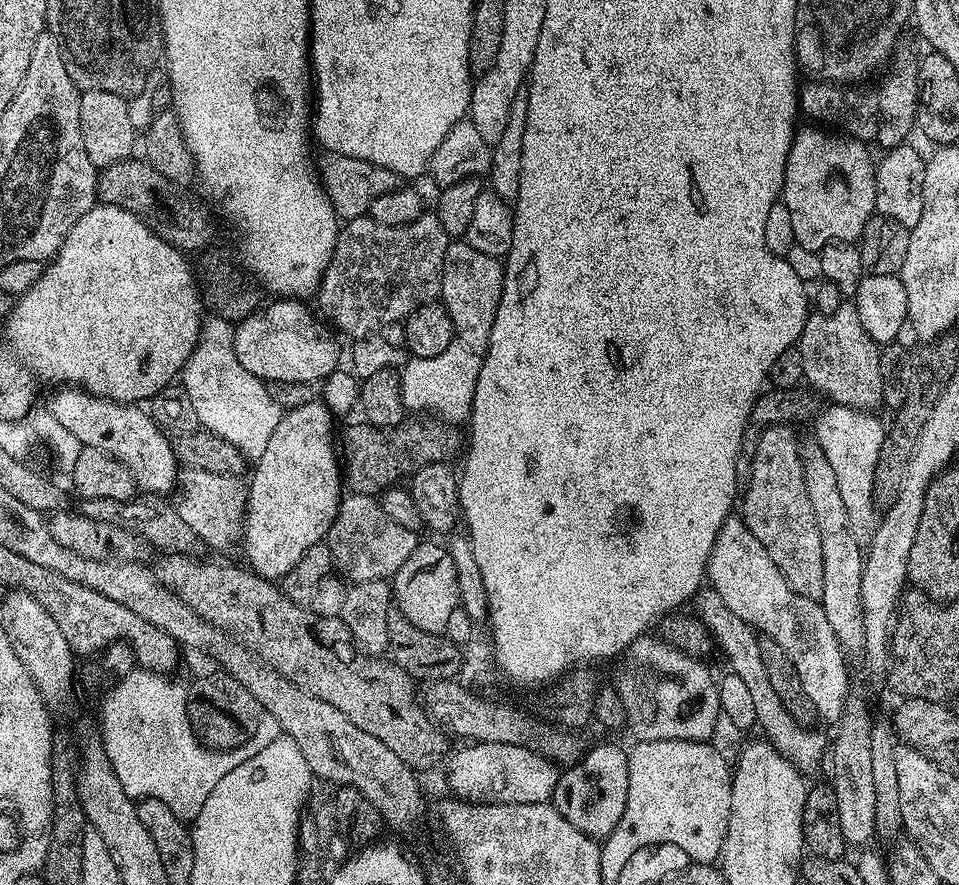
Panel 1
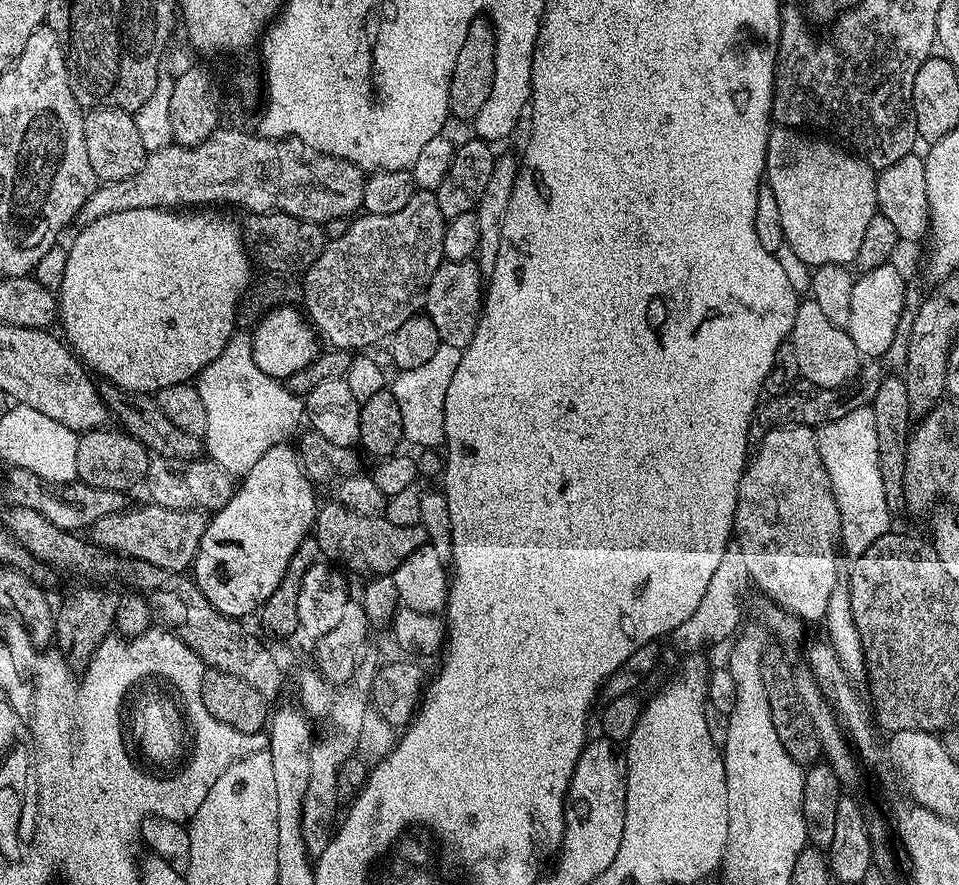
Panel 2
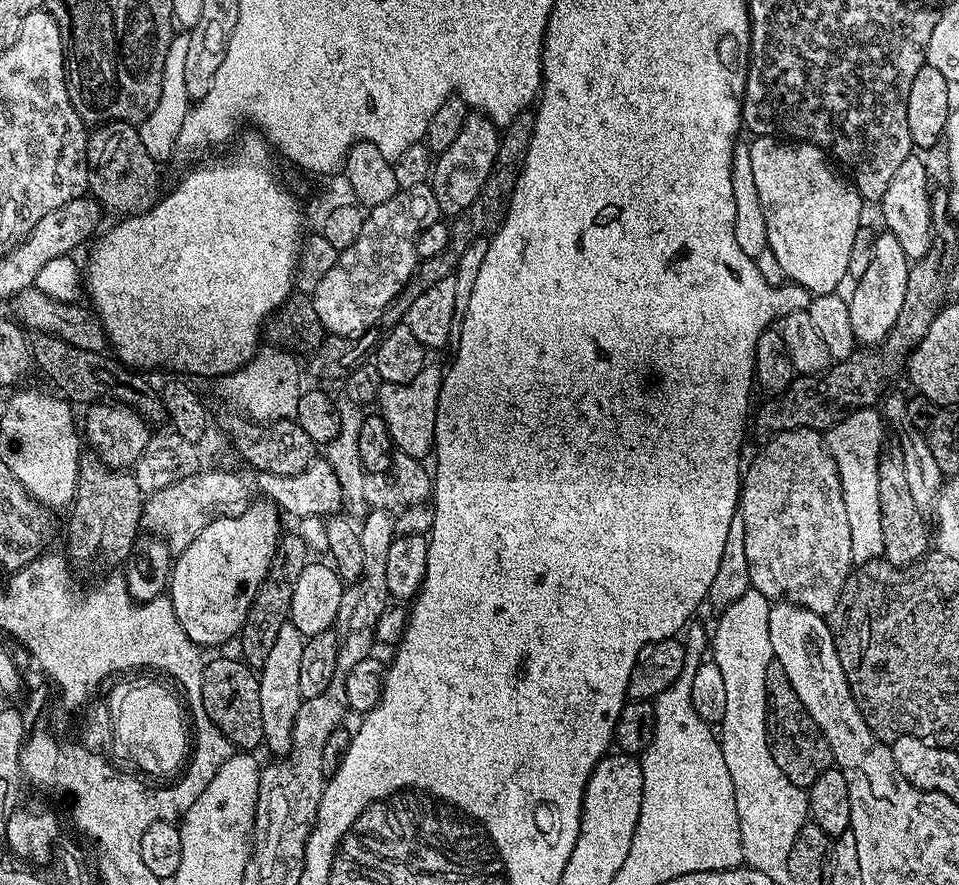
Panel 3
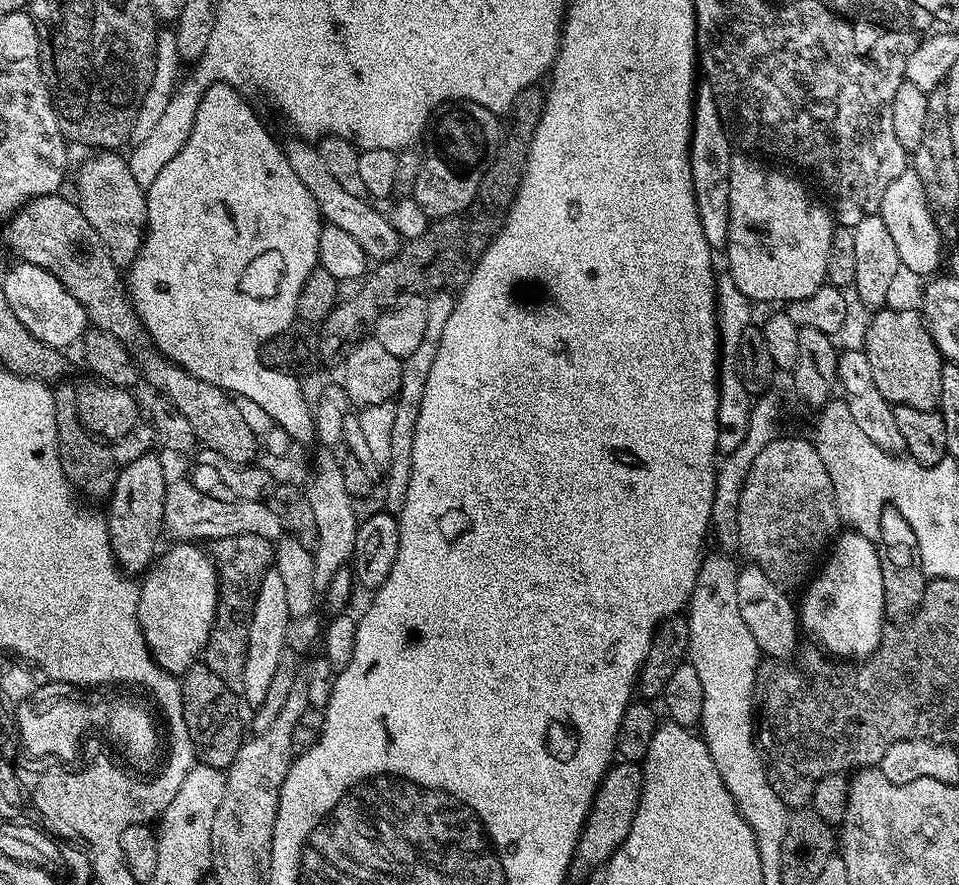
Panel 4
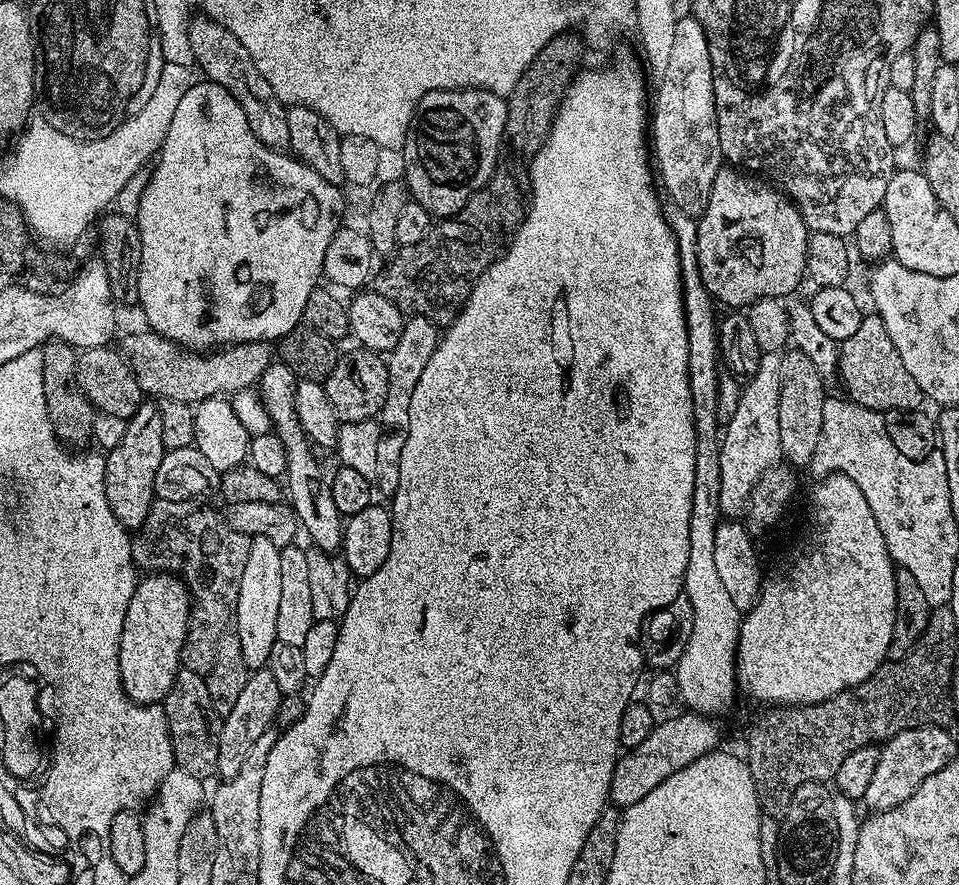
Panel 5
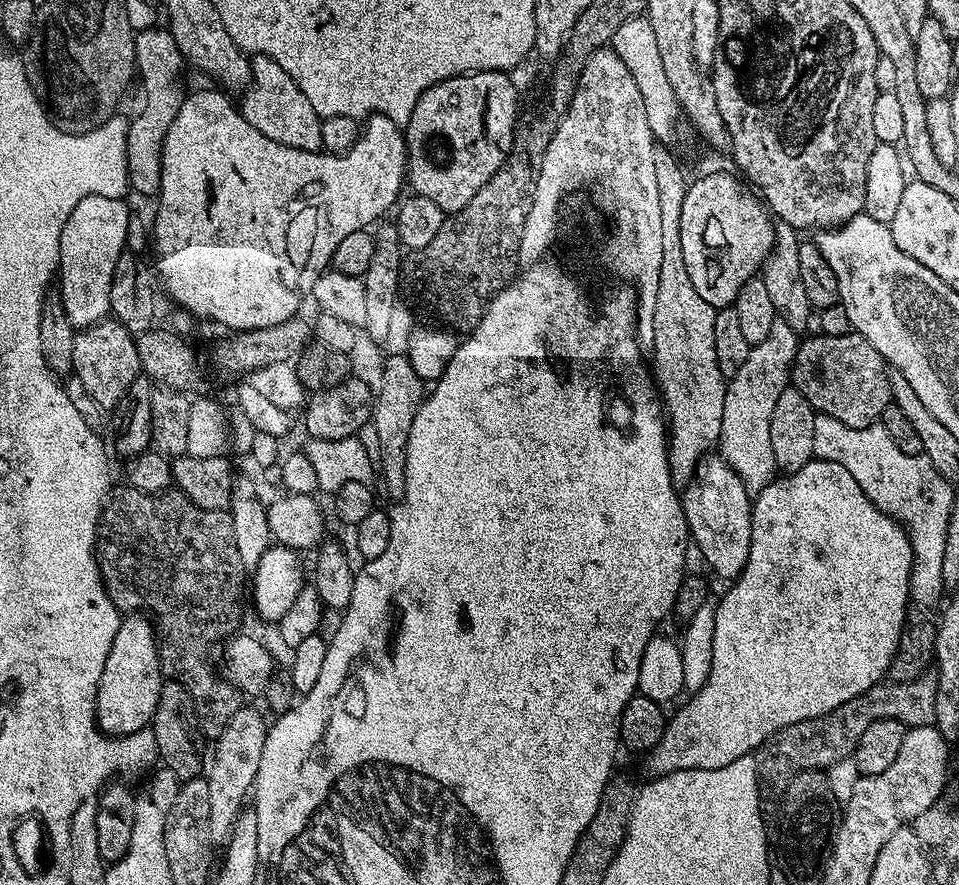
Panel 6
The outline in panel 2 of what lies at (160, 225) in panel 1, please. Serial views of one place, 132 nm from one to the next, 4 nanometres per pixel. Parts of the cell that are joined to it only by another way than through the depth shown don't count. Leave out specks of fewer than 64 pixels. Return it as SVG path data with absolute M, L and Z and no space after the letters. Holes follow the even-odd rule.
M257 212L245 217L244 224L242 220L244 247L248 249L251 259L259 267L260 264L264 267L265 273L296 278L312 267L322 254L326 232L321 225L281 212Z

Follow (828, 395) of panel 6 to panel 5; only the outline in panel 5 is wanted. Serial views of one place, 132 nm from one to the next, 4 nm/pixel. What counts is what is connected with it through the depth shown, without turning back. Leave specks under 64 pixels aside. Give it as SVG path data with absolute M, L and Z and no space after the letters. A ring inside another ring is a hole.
M865 315L860 321L858 331L843 340L839 350L838 380L841 385L844 383L843 391L853 404L886 413L893 410L911 412L923 405L920 403L925 403L923 390L918 386L918 382L914 382L914 378L910 378L910 370L902 366L902 358L894 342L890 342L880 316Z

